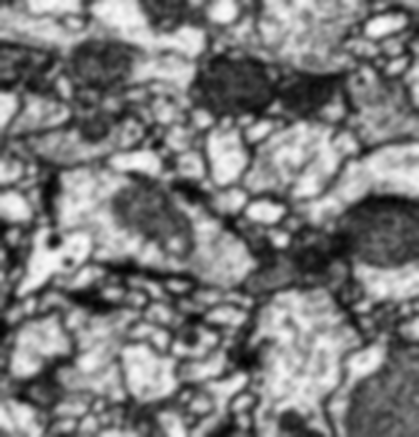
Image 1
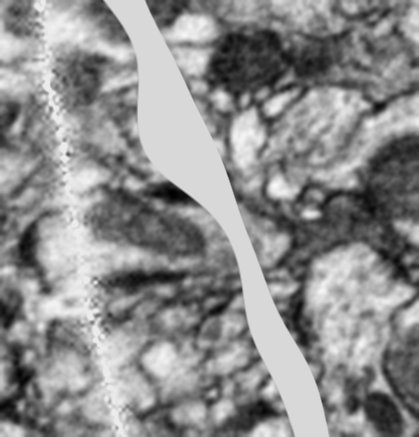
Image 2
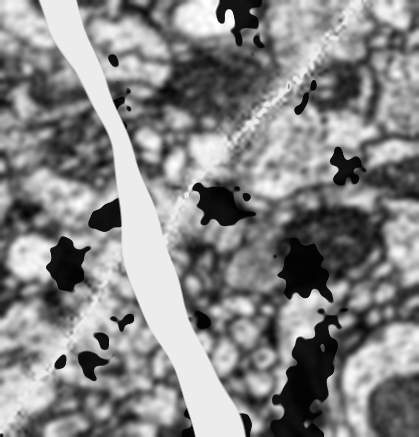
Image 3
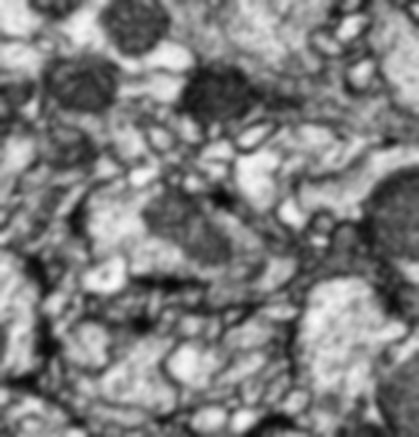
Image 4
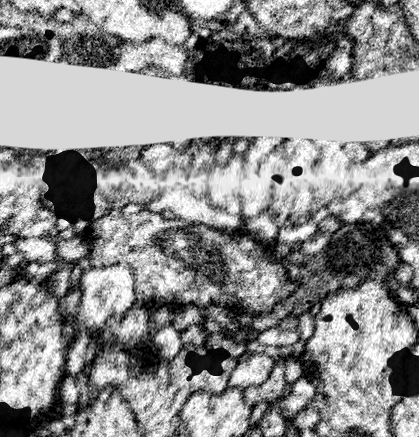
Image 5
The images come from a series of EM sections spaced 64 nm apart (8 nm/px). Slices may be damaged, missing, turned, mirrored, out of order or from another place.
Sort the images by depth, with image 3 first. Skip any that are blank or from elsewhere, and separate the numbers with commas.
3, 5, 1, 2, 4

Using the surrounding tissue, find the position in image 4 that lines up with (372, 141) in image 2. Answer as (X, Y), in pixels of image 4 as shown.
(379, 175)

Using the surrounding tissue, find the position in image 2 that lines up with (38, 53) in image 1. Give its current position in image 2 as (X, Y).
(0, 104)

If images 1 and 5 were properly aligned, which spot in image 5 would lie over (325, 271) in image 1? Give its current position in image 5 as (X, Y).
(369, 260)

